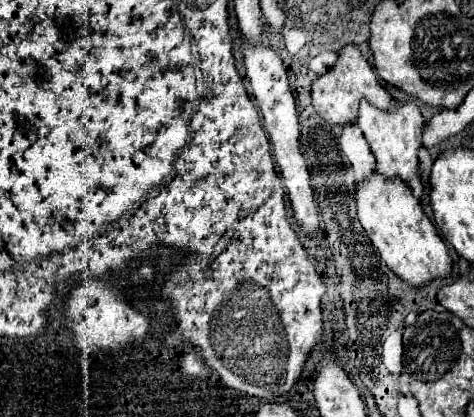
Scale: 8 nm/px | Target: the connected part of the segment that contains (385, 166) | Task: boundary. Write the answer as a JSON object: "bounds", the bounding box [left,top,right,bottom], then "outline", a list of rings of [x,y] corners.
{"bounds":[358,100,424,184],"outline":[[[364,100],[364,104],[360,104],[358,126],[362,128],[364,138],[368,140],[370,148],[372,148],[372,154],[376,156],[376,162],[378,162],[376,170],[378,170],[384,178],[388,178],[388,180],[392,180],[392,178],[400,178],[402,182],[406,182],[406,184],[408,184],[408,182],[410,182],[410,178],[412,178],[414,174],[418,174],[418,150],[420,150],[420,146],[422,146],[424,118],[422,118],[422,114],[420,114],[418,106],[416,106],[414,102],[400,104],[398,108],[392,108],[392,112],[380,112],[376,106],[372,106],[372,104],[368,104],[368,102]]]}

